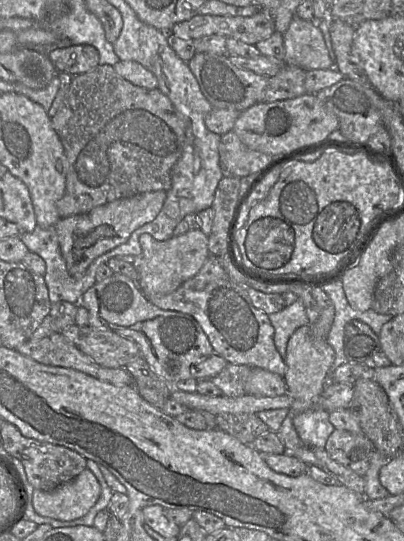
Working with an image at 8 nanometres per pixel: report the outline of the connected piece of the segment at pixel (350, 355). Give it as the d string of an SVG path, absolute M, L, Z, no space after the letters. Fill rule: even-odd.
M351 320L344 327L343 349L347 362L364 363L380 351L379 337L368 324Z

